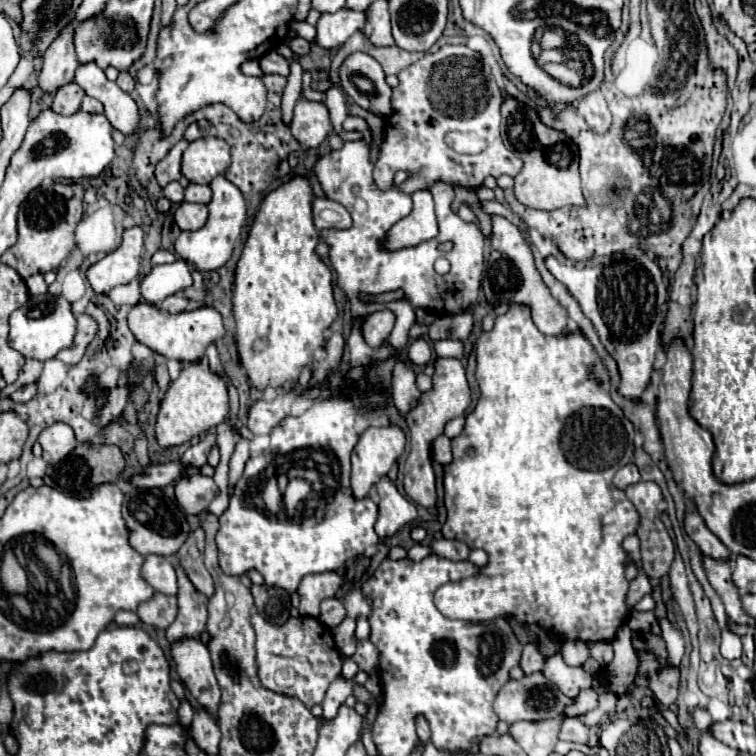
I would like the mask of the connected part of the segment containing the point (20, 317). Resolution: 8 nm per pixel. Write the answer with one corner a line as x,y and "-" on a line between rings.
52,294
30,298
28,304
24,304
22,308
10,314
8,324
10,324
10,334
8,334
10,346
18,350
24,358
32,358
40,362
50,360
60,350
68,348
76,332
76,320
70,310
70,304
62,296
52,296

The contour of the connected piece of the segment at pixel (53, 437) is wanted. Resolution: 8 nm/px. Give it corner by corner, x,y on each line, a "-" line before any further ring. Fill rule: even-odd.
56,422
56,424
48,426
46,430
42,430
38,442
44,450
42,458
48,464
56,464
62,458
66,458
78,444
76,436
74,436
74,430
64,422

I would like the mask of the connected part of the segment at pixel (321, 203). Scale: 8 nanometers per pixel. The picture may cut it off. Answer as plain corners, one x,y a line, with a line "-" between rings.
314,198
312,200
312,214
314,214
314,226
318,230
350,228
352,226
352,218
350,218
348,210
330,198

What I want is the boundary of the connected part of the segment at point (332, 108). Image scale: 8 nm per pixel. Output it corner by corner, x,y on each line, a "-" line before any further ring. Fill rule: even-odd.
328,90
324,104
326,104
328,112
330,112
330,120
332,120
332,124
334,124
336,134
340,134
344,140
362,138
360,132
344,132
344,130
342,130
342,122
344,122
344,118
348,116
348,112
346,112
346,100
344,100
344,96
342,96
340,90

